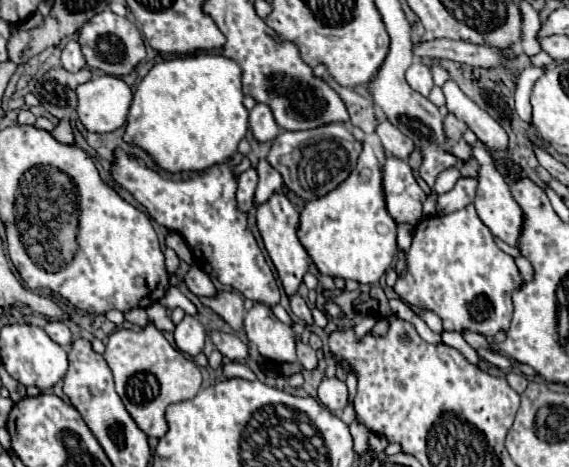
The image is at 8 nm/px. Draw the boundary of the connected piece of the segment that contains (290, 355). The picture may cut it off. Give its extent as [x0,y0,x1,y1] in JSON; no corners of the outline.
[244,303,296,361]

